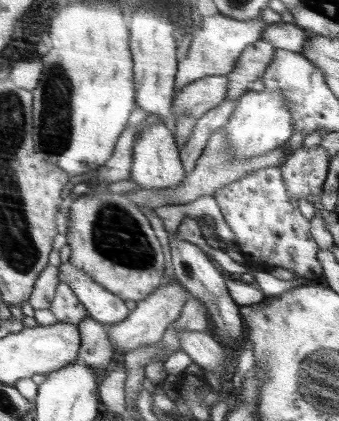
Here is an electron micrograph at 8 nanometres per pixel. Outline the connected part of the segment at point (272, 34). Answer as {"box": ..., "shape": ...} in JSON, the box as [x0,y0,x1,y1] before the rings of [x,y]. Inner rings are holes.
{"box":[259,21,309,53],"shape":[[[281,21],[268,24],[259,39],[273,43],[278,49],[302,53],[301,50],[305,48],[305,44],[309,40],[309,31],[295,24]]]}

